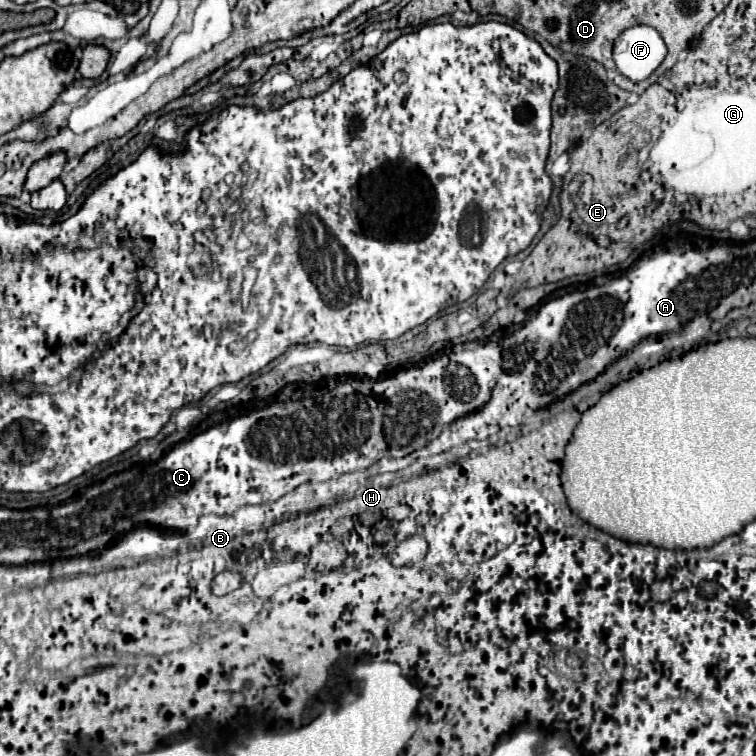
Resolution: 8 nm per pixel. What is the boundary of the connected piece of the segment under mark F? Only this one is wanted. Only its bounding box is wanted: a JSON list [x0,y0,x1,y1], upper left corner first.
[614,24,666,82]

